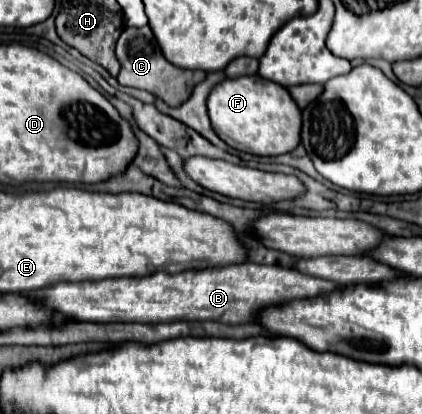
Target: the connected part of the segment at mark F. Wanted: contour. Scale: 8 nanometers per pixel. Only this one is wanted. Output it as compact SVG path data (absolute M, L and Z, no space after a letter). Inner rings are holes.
M259 75L223 79L209 93L207 109L215 133L237 151L259 157L275 157L291 153L299 145L301 109L283 85L265 81Z

